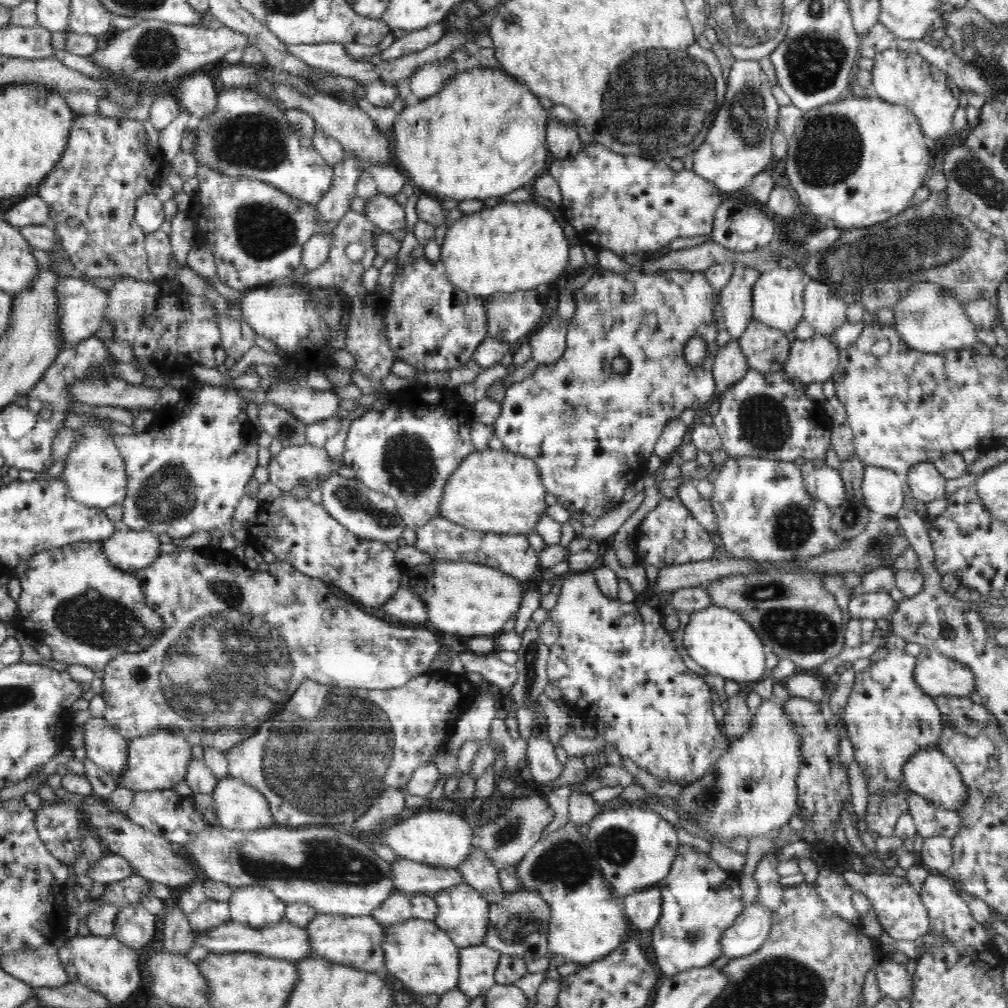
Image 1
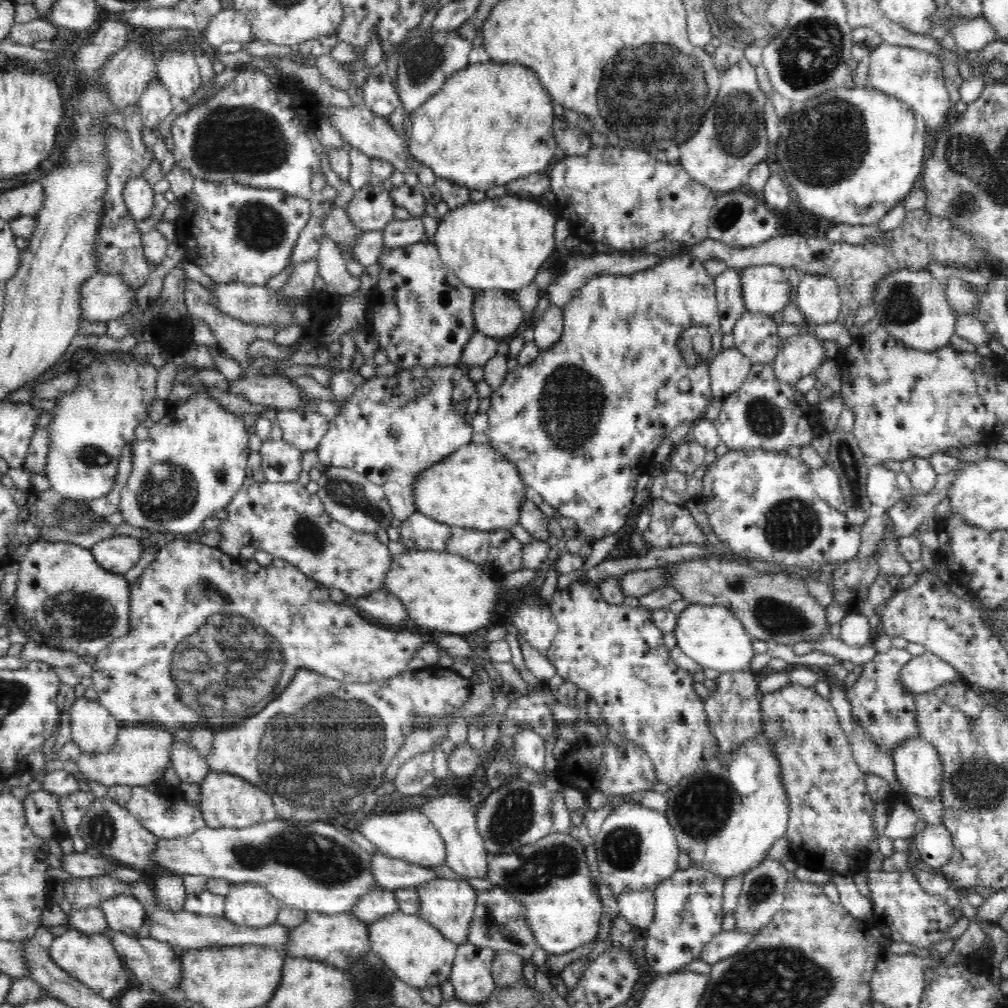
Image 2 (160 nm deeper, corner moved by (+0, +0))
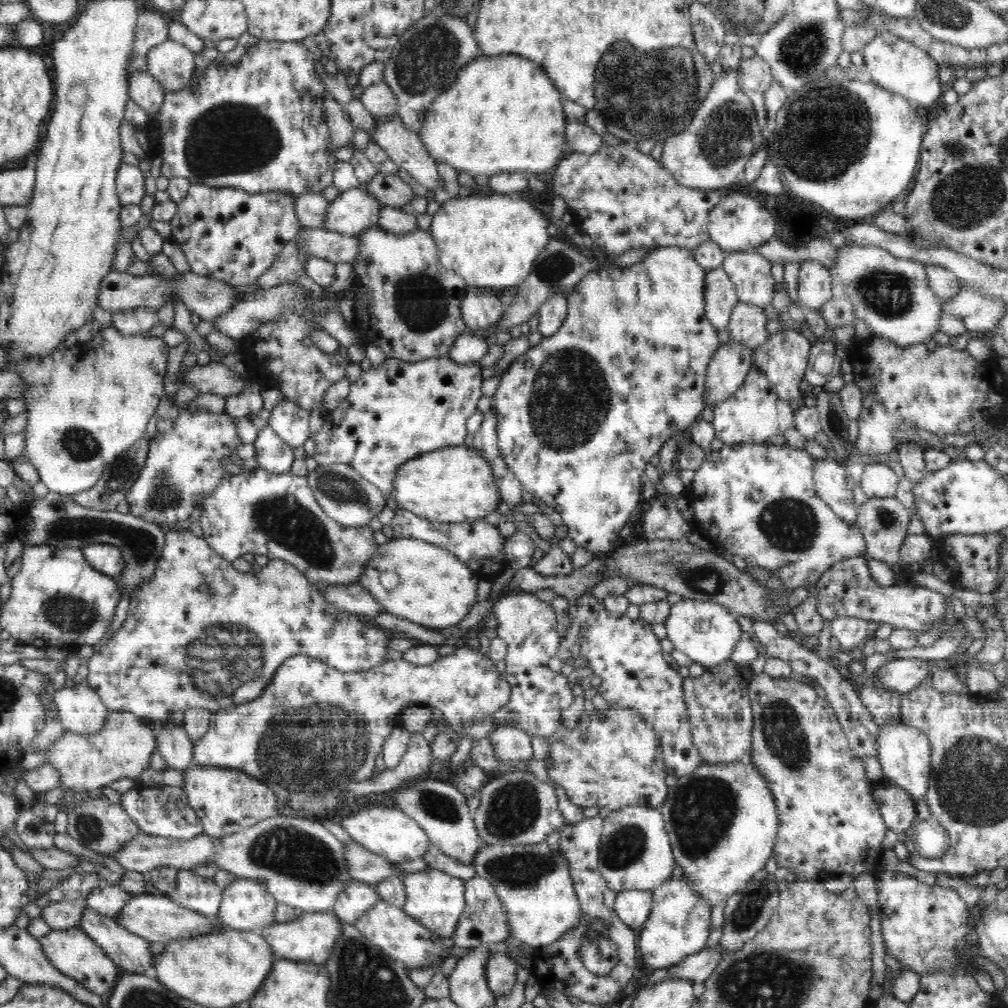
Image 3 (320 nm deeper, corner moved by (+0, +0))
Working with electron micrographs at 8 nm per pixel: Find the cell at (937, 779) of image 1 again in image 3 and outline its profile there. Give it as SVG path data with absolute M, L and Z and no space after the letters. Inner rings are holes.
M902 722L879 727L877 752L884 776L908 791L914 802L921 802L928 790L932 773L931 746L928 737L914 726Z

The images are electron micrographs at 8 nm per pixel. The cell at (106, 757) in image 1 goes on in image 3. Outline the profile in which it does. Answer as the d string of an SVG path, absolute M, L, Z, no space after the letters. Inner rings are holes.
M79 680L66 682L53 696L57 717L66 731L85 735L103 729L109 708L89 685L81 684Z

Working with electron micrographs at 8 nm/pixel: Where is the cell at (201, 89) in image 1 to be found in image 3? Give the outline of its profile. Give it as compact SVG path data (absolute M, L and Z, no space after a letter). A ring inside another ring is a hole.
M166 40L158 46L154 46L152 50L148 51L148 73L156 78L166 91L179 91L186 85L190 85L192 77L196 69L196 54L190 51L186 46Z

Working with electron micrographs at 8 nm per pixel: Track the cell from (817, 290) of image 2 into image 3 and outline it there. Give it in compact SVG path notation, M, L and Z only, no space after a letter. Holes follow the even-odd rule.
M810 259L799 262L798 293L800 304L817 310L832 298L832 279L828 268Z

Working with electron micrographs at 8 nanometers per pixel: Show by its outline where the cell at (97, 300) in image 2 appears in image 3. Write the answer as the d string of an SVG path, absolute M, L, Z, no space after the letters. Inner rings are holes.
M116 269L106 275L99 287L98 305L112 314L136 307L150 307L158 311L162 306L180 300L193 314L198 314L201 320L213 321L221 314L227 313L227 310L231 309L236 301L250 297L244 293L238 293L234 286L228 285L226 282L205 278L190 271L180 273L180 278L176 278L176 280L166 280L160 275L150 274L138 277Z

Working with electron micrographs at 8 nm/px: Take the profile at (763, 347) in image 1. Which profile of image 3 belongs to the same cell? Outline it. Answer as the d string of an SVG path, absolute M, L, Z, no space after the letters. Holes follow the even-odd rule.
M738 301L727 326L730 340L754 350L767 339L769 333L765 329L766 320L762 308Z

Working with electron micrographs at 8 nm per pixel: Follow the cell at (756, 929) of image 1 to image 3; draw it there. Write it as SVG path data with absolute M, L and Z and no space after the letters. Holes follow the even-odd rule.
M717 944L713 949L704 948L696 954L688 955L683 962L668 967L669 979L705 982L722 960L723 946Z

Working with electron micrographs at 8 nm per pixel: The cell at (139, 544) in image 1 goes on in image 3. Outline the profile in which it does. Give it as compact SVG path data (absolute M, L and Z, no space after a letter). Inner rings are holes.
M95 543L81 550L88 564L105 575L117 577L124 568L122 553L115 545Z

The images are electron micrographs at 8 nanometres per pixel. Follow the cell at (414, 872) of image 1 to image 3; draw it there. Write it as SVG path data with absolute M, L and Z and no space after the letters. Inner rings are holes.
M344 843L343 857L347 859L348 872L354 881L374 885L390 877L403 878L395 863L383 855L373 853L358 843Z

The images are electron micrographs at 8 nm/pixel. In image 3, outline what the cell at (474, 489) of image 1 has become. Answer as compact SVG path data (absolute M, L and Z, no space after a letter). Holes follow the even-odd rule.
M460 446L438 449L431 453L421 454L415 459L399 466L392 482L392 499L398 502L400 509L408 510L414 515L440 523L462 523L484 520L485 516L495 511L502 501L500 492L496 489L496 479L492 474L491 463L484 460L475 448Z

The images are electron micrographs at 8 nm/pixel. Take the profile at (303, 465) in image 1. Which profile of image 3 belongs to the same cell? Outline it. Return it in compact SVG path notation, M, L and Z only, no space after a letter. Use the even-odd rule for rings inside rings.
M270 425L259 430L253 445L256 449L254 458L260 468L275 475L290 472L295 459L293 446L280 438Z

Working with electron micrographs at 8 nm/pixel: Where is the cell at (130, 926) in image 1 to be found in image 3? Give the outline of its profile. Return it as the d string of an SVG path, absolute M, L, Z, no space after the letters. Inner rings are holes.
M105 884L105 886L95 888L84 899L88 908L114 918L118 913L121 913L131 895L130 892L122 890L119 885Z

